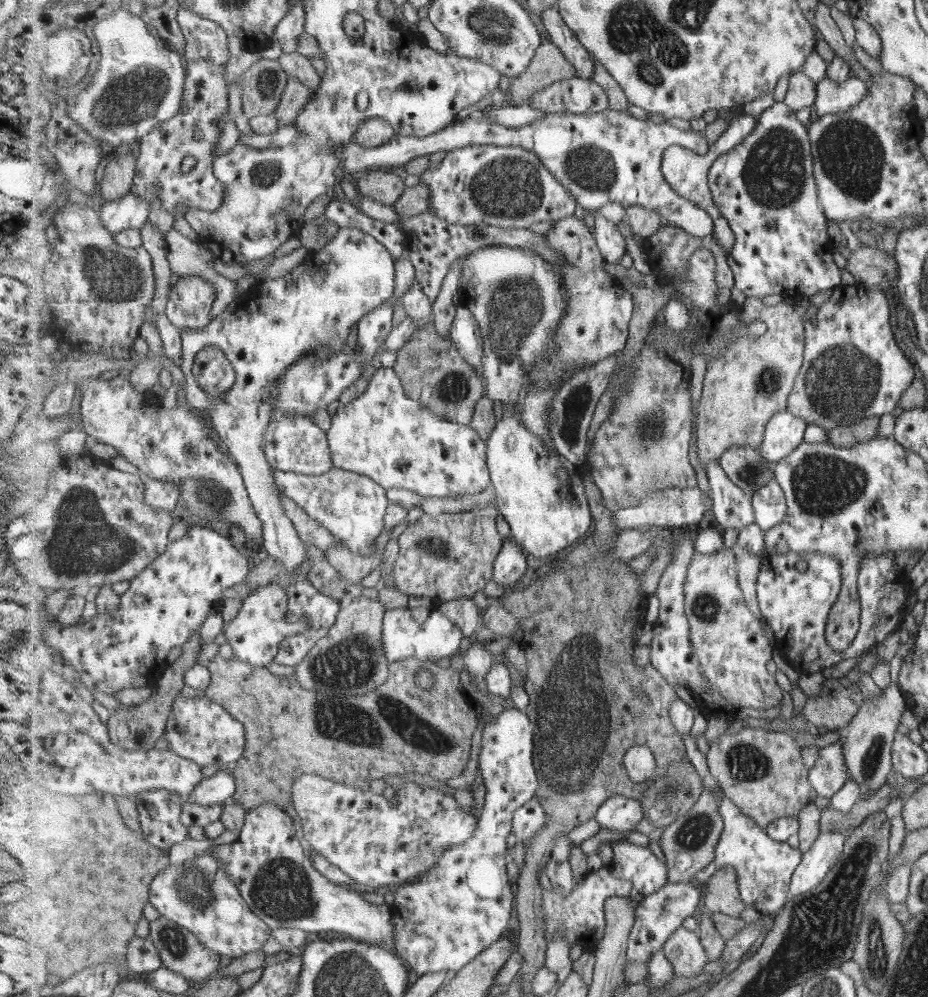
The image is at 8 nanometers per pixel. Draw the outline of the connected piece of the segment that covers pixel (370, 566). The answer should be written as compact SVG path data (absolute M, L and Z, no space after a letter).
M341 542L333 544L325 553L331 564L345 579L357 584L369 571L378 571L381 564L381 553L375 552L371 557L359 556Z

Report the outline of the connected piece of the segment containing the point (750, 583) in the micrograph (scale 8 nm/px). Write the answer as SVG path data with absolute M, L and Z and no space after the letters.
M738 542L733 545L733 551L737 555L737 571L740 572L740 586L743 589L744 598L748 602L749 608L757 616L758 620L766 621L760 612L760 603L758 600L758 576L761 572L761 554L755 554L741 547Z

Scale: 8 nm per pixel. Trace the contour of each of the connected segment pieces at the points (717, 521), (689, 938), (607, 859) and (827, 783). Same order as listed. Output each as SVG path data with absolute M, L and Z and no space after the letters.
M713 460L707 466L706 474L712 495L714 510L713 524L722 530L733 528L740 532L755 523L753 504L743 489L737 486L723 470L720 460Z
M679 927L673 931L664 948L665 956L669 956L677 974L687 978L699 976L703 972L703 966L709 962L698 929L692 931Z
M603 841L595 850L603 858L604 868L629 882L632 898L638 903L667 885L667 866L648 847L631 842Z
M843 739L820 749L815 764L810 768L812 788L818 796L832 798L836 795L849 778L849 767L845 761Z

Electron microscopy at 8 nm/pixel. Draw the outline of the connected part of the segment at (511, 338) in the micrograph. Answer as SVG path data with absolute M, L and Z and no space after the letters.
M491 246L471 253L464 263L463 273L458 275L459 294L461 302L474 314L481 327L485 396L500 401L504 409L511 409L513 405L513 411L521 415L523 423L539 435L551 451L559 453L549 432L549 403L558 396L565 381L591 366L571 366L563 380L553 380L545 391L527 389L529 369L539 357L549 353L549 345L561 327L561 319L567 317L569 298L565 276L529 248Z

